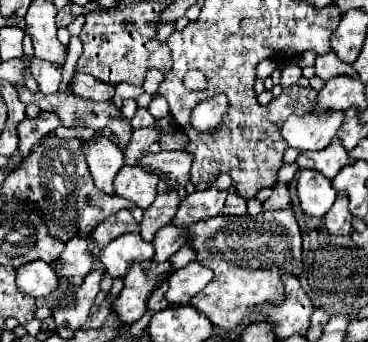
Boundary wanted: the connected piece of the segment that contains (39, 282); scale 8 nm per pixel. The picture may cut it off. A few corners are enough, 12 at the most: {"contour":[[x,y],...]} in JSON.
{"contour":[[34,260],[16,270],[22,294],[44,298],[58,288],[50,264]]}

